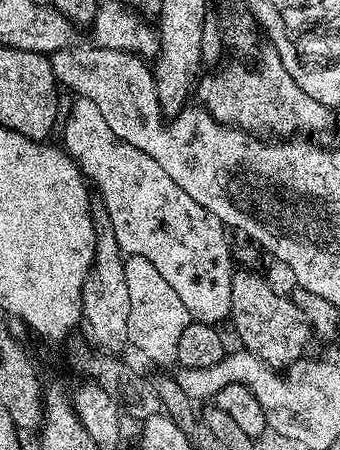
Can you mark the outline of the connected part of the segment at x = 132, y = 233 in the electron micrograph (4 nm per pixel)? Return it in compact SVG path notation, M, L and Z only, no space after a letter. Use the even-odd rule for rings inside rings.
M76 97L70 103L67 118L60 125L60 143L64 151L72 156L77 167L86 177L101 190L103 207L109 213L109 224L115 230L122 253L125 256L147 258L167 283L179 294L183 306L187 306L190 321L198 324L220 325L220 320L228 321L231 310L231 278L235 271L233 260L229 257L229 244L225 241L226 229L220 220L216 220L207 209L199 206L187 190L171 182L171 178L148 154L143 150L135 150L135 146L122 144L115 134L111 134L111 126L107 126L103 114L95 107L95 102L87 102L87 98Z

